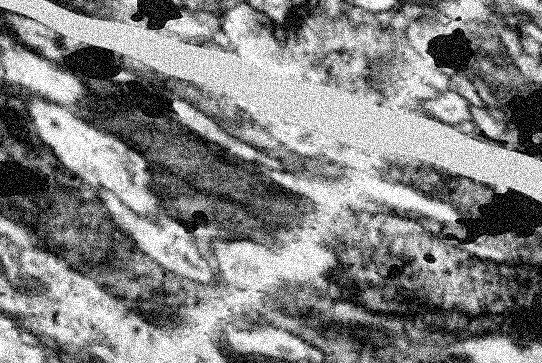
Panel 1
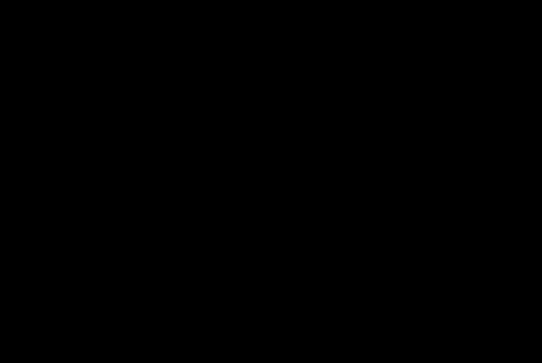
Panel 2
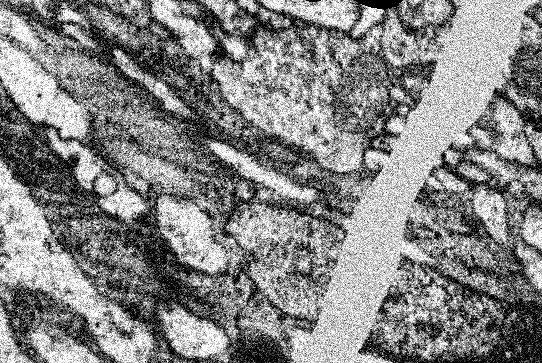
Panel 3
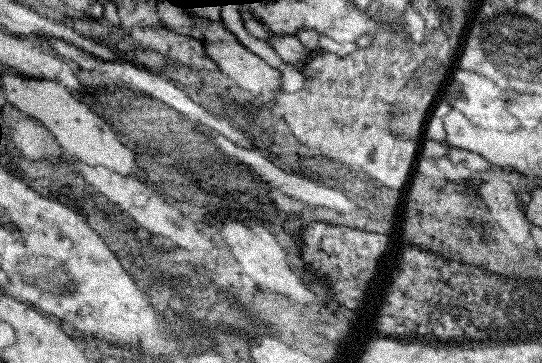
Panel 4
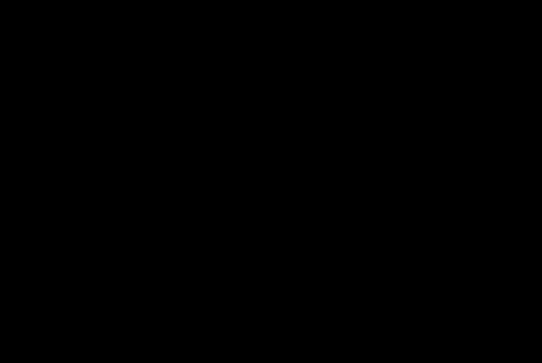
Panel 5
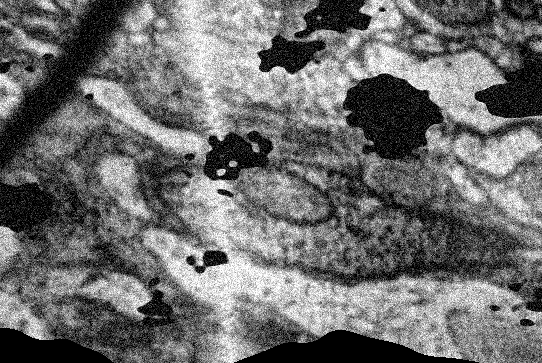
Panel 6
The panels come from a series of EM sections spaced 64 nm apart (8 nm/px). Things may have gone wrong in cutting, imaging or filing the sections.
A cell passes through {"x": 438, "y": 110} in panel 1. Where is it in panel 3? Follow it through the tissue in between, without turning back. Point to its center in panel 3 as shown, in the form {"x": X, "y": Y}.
{"x": 454, "y": 184}

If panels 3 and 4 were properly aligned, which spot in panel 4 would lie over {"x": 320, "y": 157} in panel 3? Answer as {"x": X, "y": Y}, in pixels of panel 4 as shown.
{"x": 386, "y": 174}

